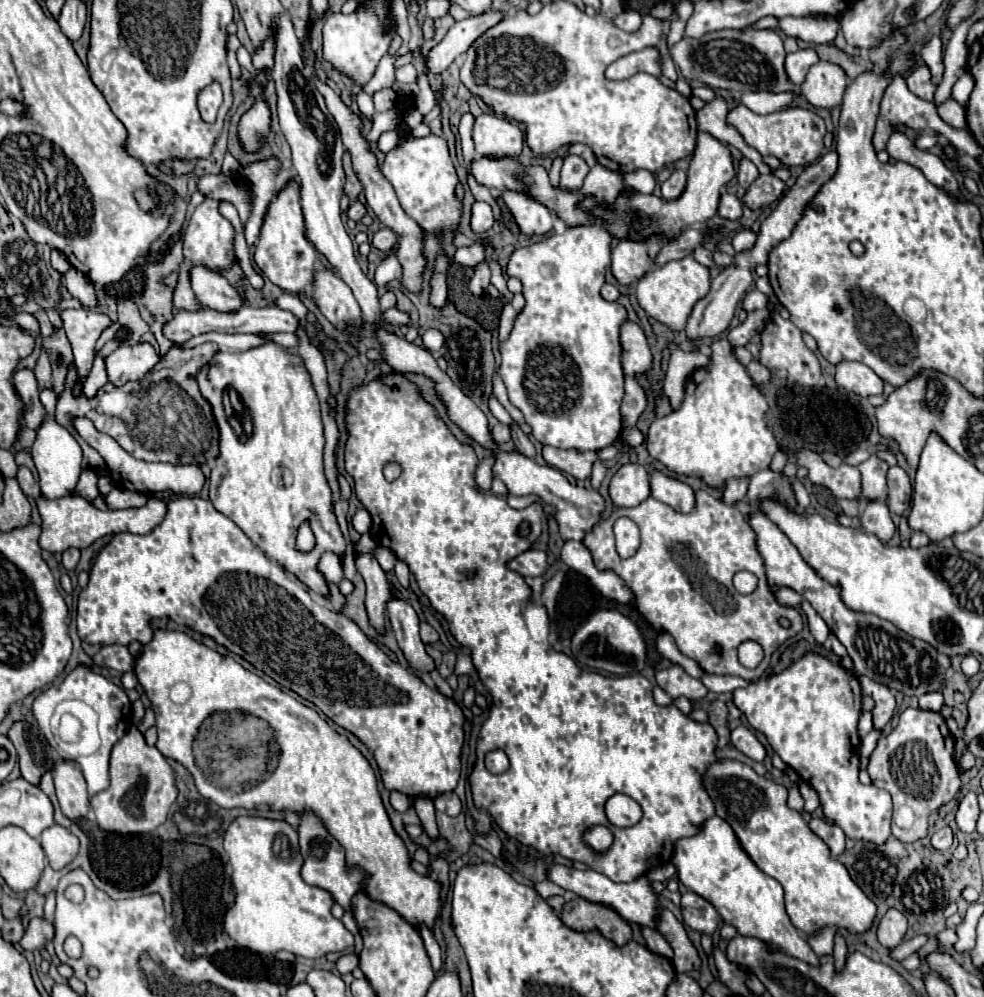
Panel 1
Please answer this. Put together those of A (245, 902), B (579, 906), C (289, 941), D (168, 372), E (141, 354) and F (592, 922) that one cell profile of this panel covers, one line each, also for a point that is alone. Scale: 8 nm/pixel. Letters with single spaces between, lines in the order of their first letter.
A C
B F
D
E

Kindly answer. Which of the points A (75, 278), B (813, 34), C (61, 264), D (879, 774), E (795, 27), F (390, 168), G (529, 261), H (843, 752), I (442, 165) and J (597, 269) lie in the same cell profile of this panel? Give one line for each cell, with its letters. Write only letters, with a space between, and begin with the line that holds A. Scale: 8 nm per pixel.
A
B E
C
D
F I
G J
H

